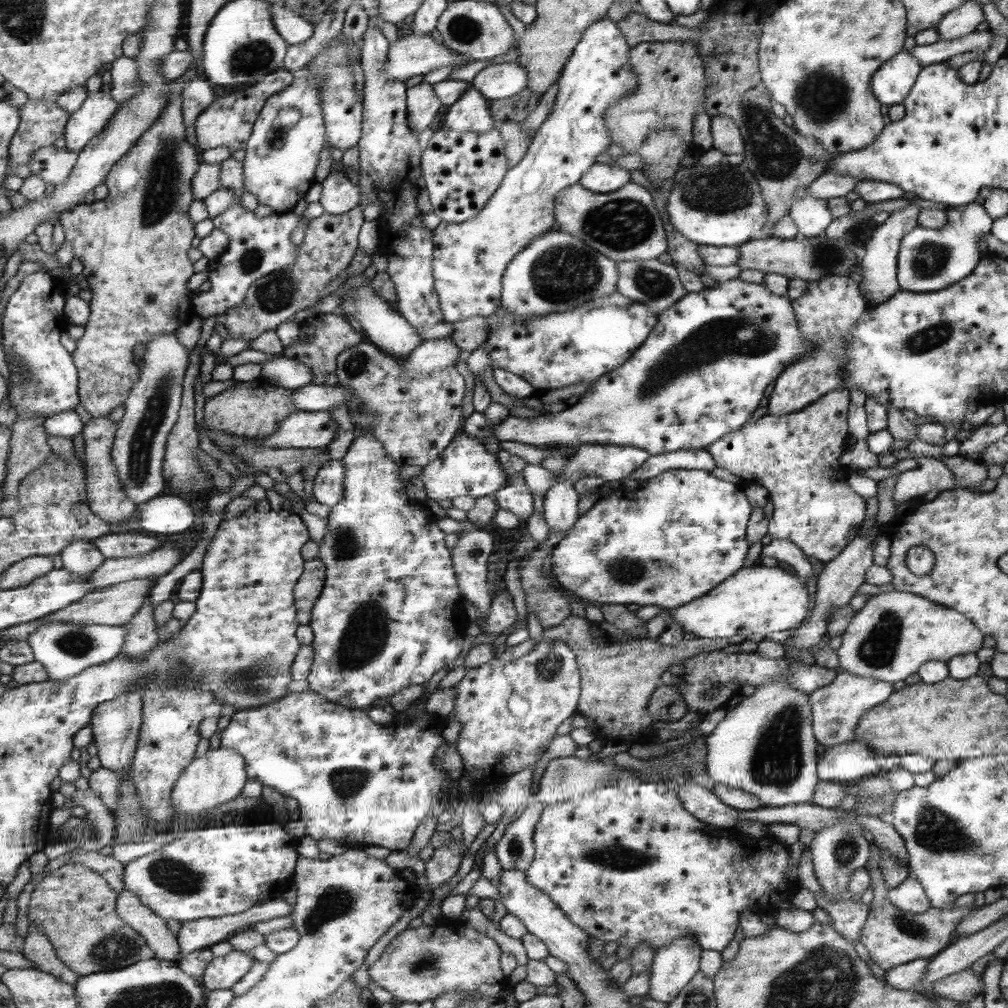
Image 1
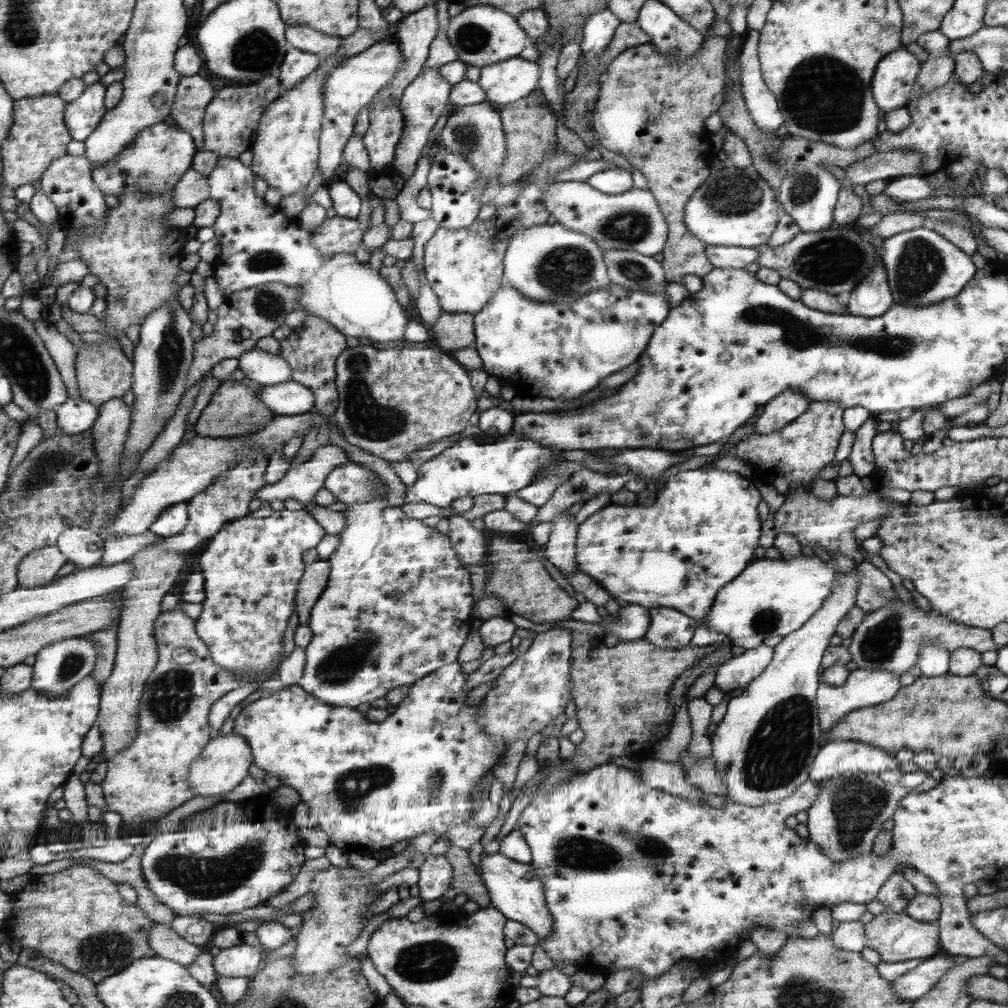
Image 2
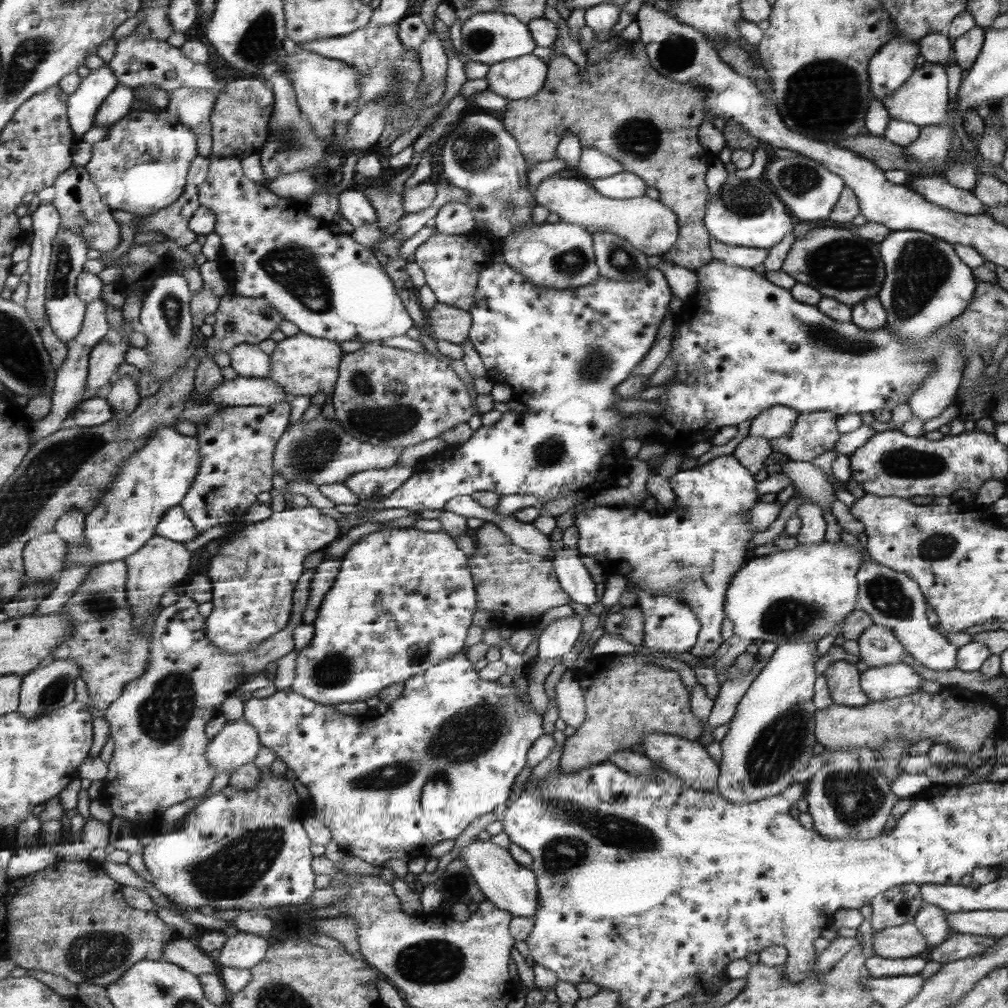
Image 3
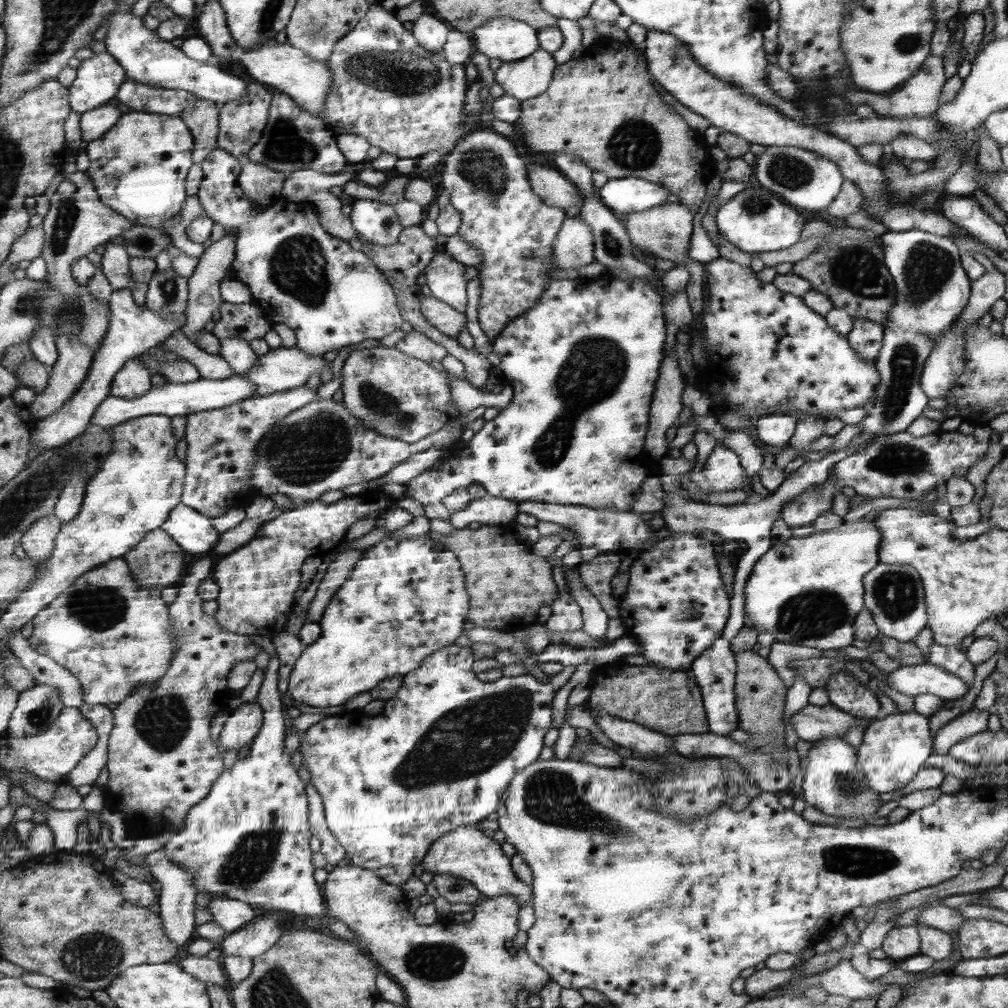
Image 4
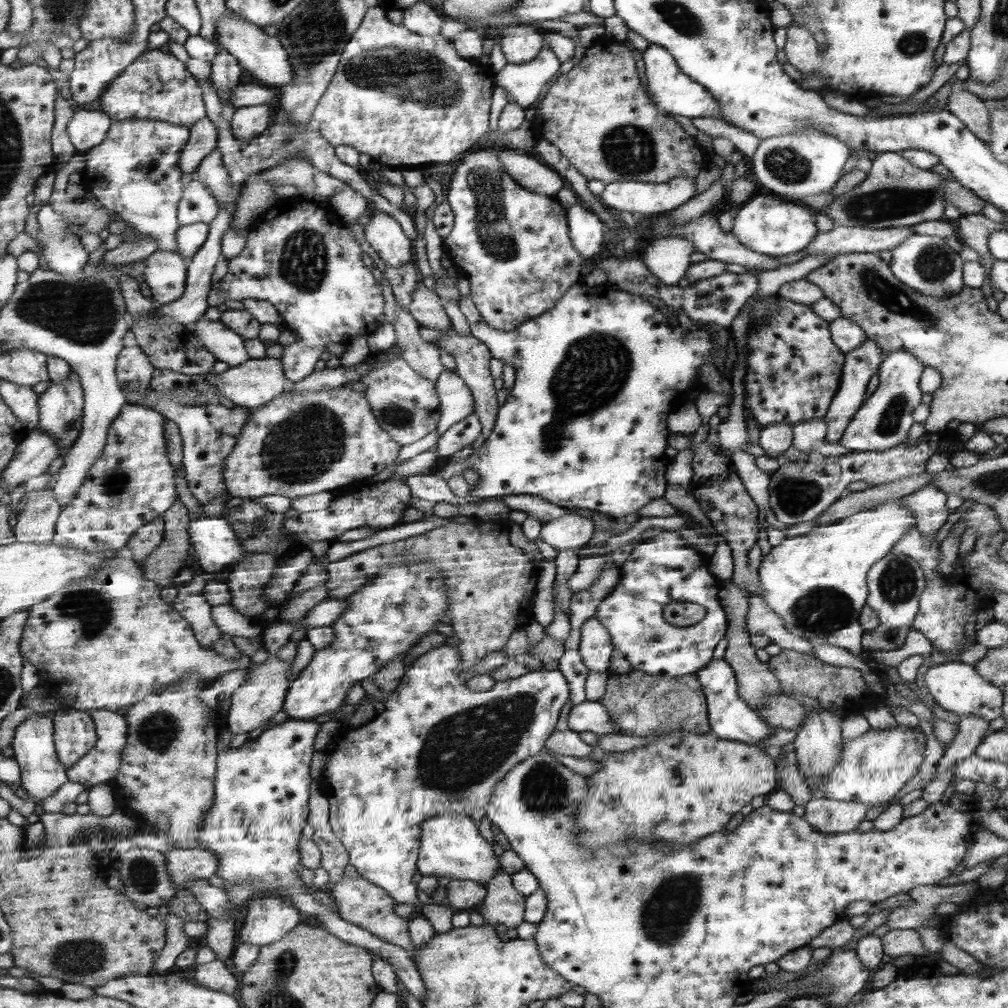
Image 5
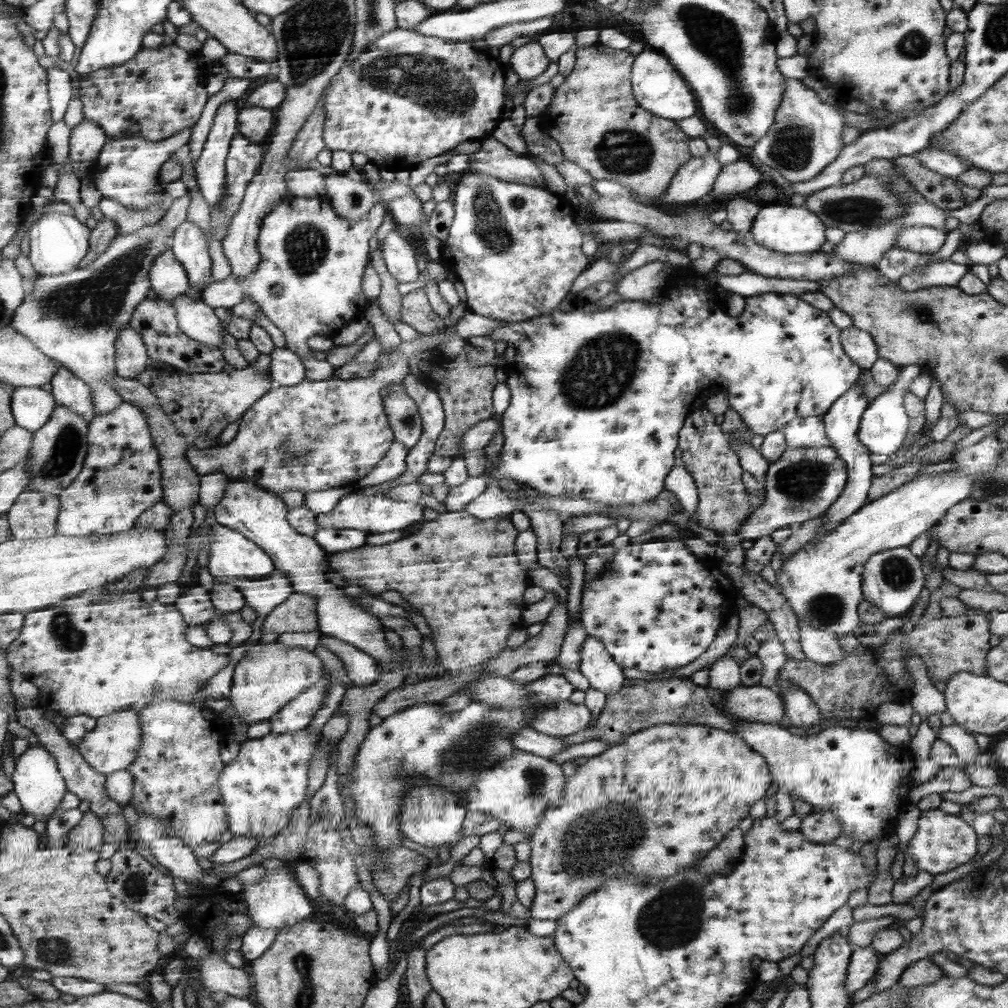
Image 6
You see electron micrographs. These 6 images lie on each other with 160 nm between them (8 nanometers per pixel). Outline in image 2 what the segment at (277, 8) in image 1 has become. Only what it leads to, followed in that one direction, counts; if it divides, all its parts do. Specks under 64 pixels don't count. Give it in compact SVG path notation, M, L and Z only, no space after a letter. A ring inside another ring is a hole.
M291 25L290 29L286 30L285 36L292 48L322 57L337 52L342 40L340 37L327 36L312 28L299 25Z

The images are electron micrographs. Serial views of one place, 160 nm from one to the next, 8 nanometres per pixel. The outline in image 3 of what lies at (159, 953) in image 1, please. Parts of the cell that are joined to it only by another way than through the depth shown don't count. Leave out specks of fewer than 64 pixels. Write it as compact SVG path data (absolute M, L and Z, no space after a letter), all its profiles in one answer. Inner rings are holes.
M179 936L167 946L164 958L196 976L198 974L217 972L217 970L213 970L211 960L205 954L201 954L199 946L195 948L190 941Z

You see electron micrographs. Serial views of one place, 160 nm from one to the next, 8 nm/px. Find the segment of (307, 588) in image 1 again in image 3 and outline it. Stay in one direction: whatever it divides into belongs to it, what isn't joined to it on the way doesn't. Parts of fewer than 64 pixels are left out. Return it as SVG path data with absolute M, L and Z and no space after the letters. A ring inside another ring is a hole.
M341 557L325 558L315 568L309 583L309 596L307 606L302 612L302 623L312 624L318 616L319 605L322 604L323 597L334 584L335 577L341 566Z

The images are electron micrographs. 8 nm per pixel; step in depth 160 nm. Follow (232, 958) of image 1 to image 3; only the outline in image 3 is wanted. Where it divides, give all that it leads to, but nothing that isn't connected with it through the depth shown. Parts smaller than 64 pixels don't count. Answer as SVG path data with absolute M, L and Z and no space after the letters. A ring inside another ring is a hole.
M238 933L226 937L216 958L217 967L251 969L262 960L267 941L259 935Z

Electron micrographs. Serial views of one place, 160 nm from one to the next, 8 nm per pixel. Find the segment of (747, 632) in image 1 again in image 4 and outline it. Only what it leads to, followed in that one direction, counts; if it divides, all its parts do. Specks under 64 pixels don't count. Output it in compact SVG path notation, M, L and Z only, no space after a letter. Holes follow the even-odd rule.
M867 517L861 518L857 523L847 525L843 523L839 528L832 528L831 530L814 530L809 536L805 538L795 538L791 536L787 541L782 543L774 543L771 548L757 559L753 565L747 580L745 581L742 597L743 597L743 614L749 617L746 626L751 627L757 633L767 632L773 636L776 642L782 642L791 645L801 645L809 648L817 648L819 651L825 650L839 650L842 647L851 646L854 640L853 627L851 624L854 618L858 616L859 612L864 608L864 594L862 577L869 573L875 565L879 563L878 550L880 546L881 534L879 534L877 523L868 520Z

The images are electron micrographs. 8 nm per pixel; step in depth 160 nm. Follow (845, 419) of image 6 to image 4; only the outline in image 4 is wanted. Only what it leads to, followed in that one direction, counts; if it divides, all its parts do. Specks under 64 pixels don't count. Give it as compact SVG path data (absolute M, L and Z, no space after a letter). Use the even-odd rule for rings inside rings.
M857 318L852 320L851 328L846 334L854 351L862 359L875 359L882 348L882 326L879 323Z

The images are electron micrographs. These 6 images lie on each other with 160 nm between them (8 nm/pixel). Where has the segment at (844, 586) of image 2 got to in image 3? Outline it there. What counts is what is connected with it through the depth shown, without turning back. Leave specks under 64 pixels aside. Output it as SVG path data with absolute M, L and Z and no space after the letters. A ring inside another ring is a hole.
M787 642L776 646L765 666L749 684L747 692L739 700L735 714L727 724L729 730L720 740L721 758L718 762L720 770L717 787L714 792L732 803L757 802L763 798L782 793L793 784L793 776L797 770L803 770L809 758L813 758L811 748L815 746L815 706L814 706L814 665L817 659L817 642Z

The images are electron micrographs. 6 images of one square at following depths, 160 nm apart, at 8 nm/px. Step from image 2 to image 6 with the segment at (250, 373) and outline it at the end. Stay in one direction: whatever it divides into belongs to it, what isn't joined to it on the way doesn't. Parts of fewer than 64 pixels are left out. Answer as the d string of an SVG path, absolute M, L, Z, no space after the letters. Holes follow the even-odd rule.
M183 293L171 301L175 308L175 320L179 330L195 342L219 350L223 342L222 327L213 313L213 308L203 303L201 298Z

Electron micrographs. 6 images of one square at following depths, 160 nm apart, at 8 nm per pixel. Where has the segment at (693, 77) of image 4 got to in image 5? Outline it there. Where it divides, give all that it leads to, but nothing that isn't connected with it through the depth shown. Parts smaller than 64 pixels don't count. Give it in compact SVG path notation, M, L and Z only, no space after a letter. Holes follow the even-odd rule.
M648 44L642 51L644 73L647 79L648 93L651 93L652 101L664 110L664 113L678 114L687 118L720 118L719 103L694 79L689 78L675 62L674 55L662 46Z

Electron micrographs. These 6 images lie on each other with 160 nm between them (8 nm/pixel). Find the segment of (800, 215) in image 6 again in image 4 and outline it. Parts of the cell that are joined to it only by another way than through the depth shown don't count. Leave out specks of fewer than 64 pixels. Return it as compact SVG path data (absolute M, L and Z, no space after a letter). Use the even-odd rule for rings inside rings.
M749 184L719 206L714 221L723 239L739 251L749 254L777 252L793 246L799 240L799 230L803 224L803 218L789 205L781 204L769 190L750 188Z

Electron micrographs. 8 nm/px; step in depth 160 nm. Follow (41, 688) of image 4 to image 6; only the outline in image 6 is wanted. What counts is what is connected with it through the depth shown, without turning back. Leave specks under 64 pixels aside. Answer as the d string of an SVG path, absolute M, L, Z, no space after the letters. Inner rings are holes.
M39 741L30 744L26 751L15 760L15 771L12 776L15 784L14 792L22 800L24 814L33 816L47 815L50 817L52 812L55 812L61 806L61 800L69 792L67 784L65 784L65 780L63 780L63 776L59 772L59 764L57 764L55 756Z

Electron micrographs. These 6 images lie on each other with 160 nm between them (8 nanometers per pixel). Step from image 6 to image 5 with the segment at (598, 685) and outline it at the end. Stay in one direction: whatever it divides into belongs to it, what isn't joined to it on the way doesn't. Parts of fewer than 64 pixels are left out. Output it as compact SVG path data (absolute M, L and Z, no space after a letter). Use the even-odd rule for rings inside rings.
M589 616L580 626L578 652L588 672L609 673L612 651L610 634L595 616Z

